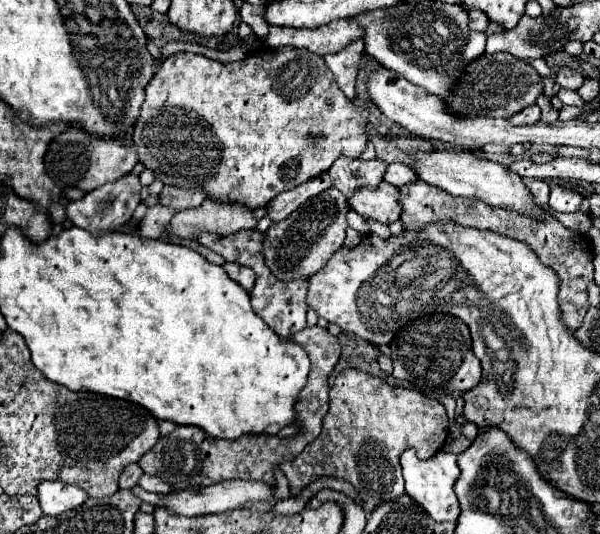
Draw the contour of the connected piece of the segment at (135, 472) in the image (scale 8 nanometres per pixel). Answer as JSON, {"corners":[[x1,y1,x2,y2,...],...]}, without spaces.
{"corners":[[138,463,134,465,128,465,124,471,122,471,122,477,120,477,120,489,132,489,138,479,142,477,142,469,138,467]]}

